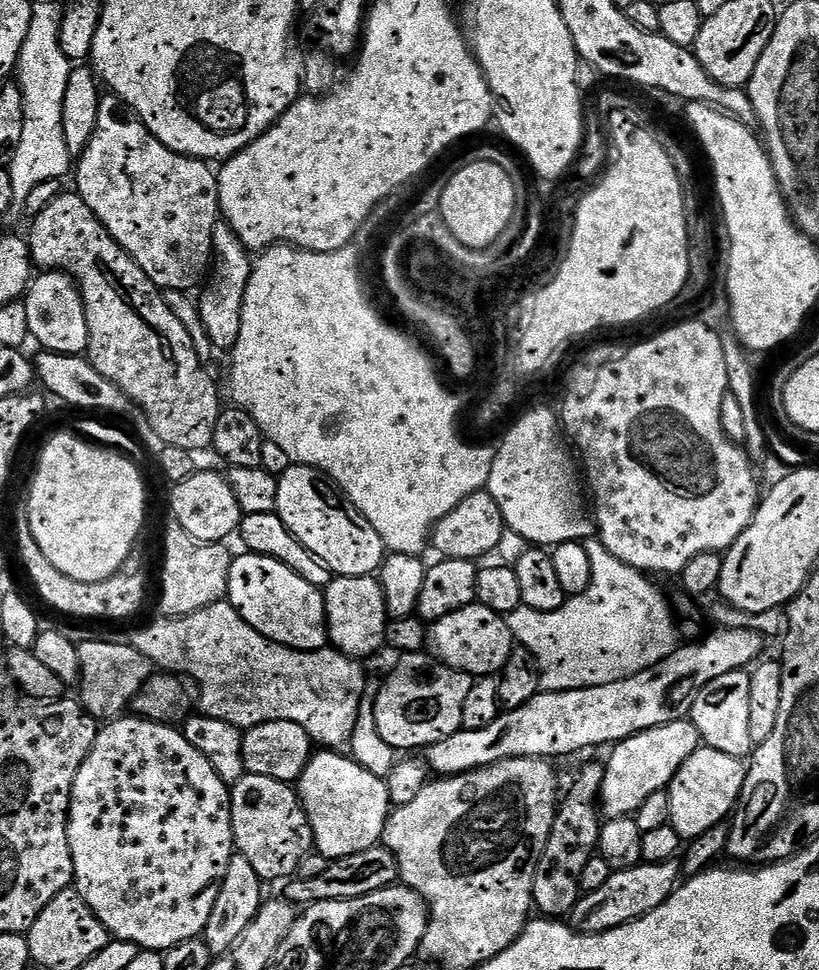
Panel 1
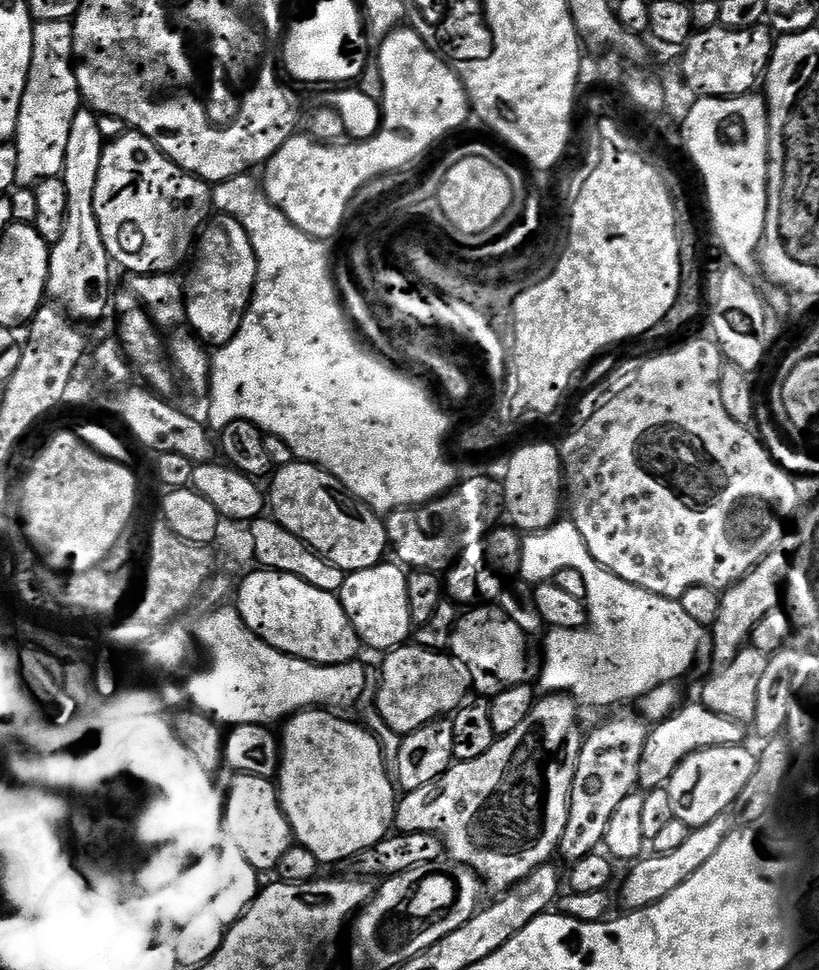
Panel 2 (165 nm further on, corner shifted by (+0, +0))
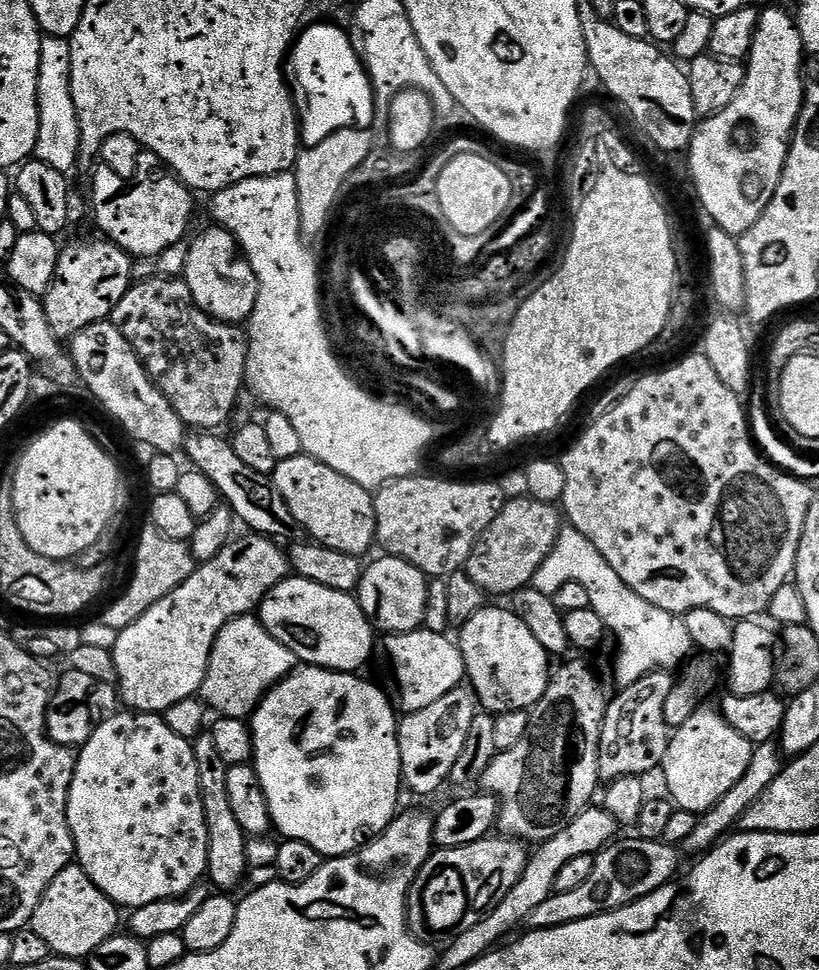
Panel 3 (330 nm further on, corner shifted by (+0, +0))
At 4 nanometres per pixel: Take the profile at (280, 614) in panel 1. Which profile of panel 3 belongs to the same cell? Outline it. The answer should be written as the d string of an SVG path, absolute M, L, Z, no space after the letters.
M295 574L267 592L259 606L258 619L269 634L295 654L297 661L313 668L356 674L372 656L374 629L368 615L360 609L359 599Z

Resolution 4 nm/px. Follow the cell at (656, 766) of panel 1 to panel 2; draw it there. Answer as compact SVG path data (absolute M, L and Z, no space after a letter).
M699 702L686 704L673 712L671 716L659 721L649 731L648 741L644 743L640 759L638 784L641 789L651 790L667 785L668 779L672 777L676 767L690 754L700 752L703 748L717 748L723 744L726 746L743 745L745 743L745 725L741 721L726 718Z

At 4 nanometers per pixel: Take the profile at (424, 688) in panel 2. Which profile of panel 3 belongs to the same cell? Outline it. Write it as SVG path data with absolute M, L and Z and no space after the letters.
M419 627L415 632L398 632L387 637L388 656L392 659L392 676L396 679L396 692L400 695L399 707L405 713L426 710L438 698L446 698L450 690L461 687L465 683L466 673L464 670L464 659L460 653L455 639L447 640L449 637L442 632L431 632L426 627Z

